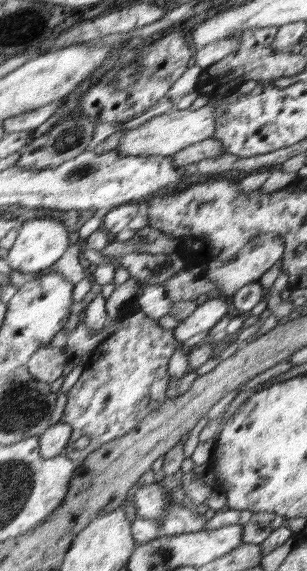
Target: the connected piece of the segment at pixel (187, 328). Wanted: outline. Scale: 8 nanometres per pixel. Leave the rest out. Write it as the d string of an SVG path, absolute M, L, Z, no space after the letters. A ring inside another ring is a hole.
M211 295L207 301L198 305L196 310L188 317L181 320L173 328L173 334L177 342L181 344L188 338L196 336L199 332L210 331L210 329L221 319L226 316L230 309L230 300L226 297Z

